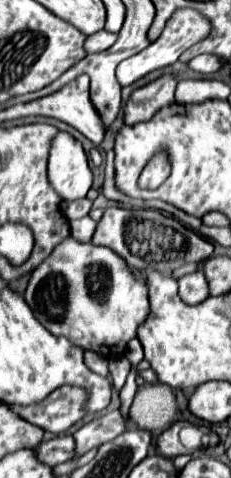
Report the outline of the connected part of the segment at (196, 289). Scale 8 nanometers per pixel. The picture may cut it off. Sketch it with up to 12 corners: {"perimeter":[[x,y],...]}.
{"perimeter":[[202,272],[178,280],[180,298],[200,304],[210,296]]}

